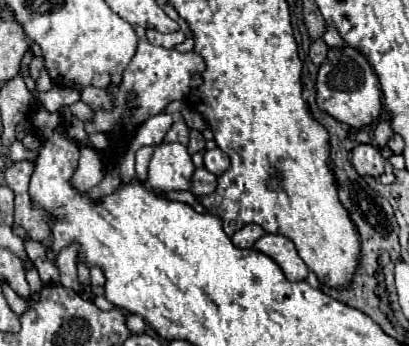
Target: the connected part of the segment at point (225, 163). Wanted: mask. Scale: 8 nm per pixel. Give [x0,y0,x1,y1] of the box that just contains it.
[203,148,229,176]

